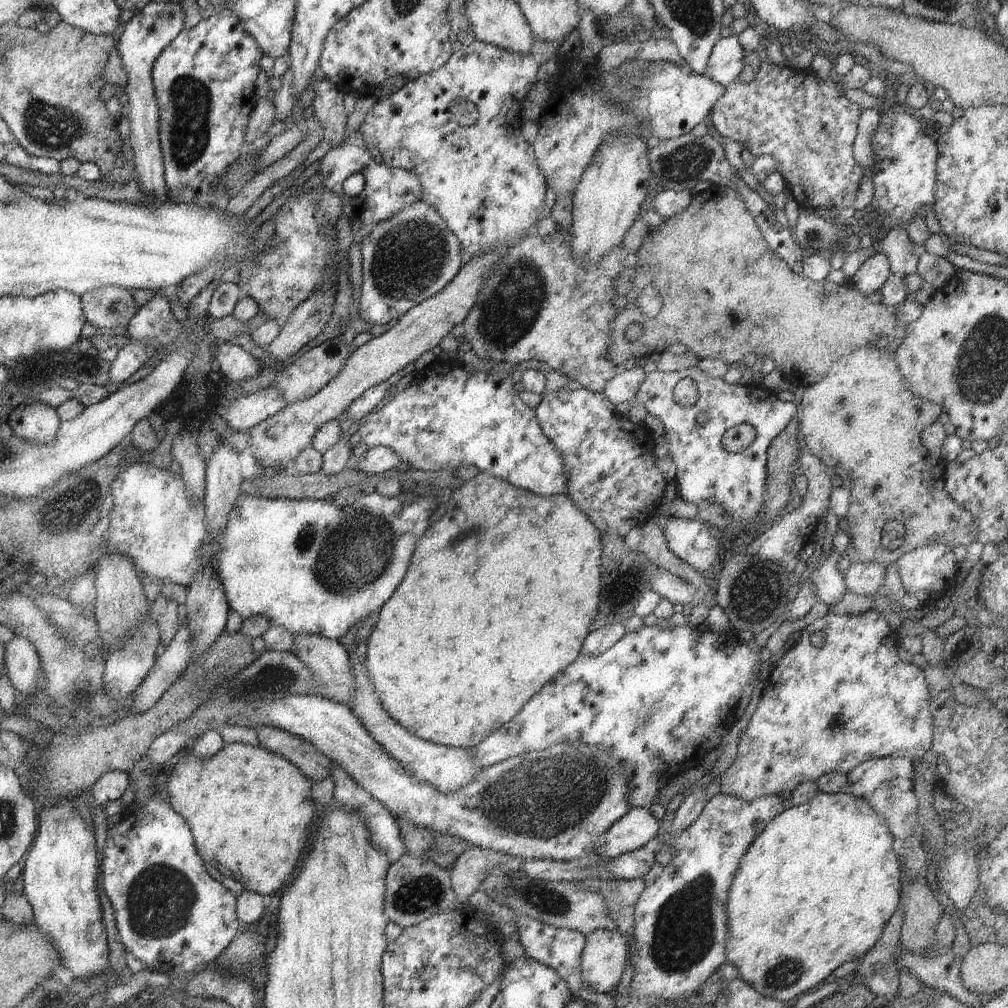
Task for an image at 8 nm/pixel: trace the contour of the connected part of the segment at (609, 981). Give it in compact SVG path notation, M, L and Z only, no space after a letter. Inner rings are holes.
M597 929L585 936L585 946L580 956L577 981L585 984L584 994L608 994L618 987L622 974L629 969L628 941L617 929Z

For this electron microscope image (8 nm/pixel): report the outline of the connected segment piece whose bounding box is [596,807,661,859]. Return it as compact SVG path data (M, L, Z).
M634 807L620 818L598 844L596 852L610 859L645 848L658 836L661 820L652 816L648 809Z

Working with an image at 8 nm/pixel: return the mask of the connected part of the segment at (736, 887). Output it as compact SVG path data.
M817 791L809 802L784 810L772 822L768 822L764 830L752 840L752 844L748 846L746 854L740 860L736 876L734 876L732 886L728 890L728 898L726 898L728 938L724 944L724 948L726 948L725 959L734 966L736 972L738 970L742 979L749 986L752 986L758 994L786 1003L793 1003L801 994L811 992L823 982L831 980L833 973L840 966L852 962L852 960L862 962L864 956L876 947L884 928L899 908L903 875L902 866L897 859L898 848L896 839L890 834L886 822L872 810L872 806L868 806L868 802L864 802L862 798L858 798L850 792L822 793Z

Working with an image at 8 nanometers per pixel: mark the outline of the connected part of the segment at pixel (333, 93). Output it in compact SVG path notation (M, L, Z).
M314 76L311 86L314 100L310 114L320 123L323 129L322 139L330 140L331 148L338 146L344 138L348 115L345 111L343 93L337 90L328 79Z

